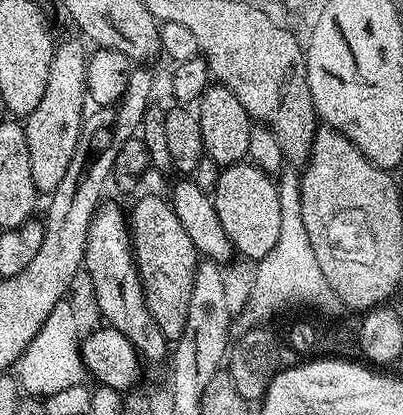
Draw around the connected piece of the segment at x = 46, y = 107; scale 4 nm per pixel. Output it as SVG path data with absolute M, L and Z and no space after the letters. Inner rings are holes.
M66 38L63 42L61 39L55 45L52 68L48 68L48 84L44 87L44 96L36 112L25 115L23 121L33 183L36 184L39 193L46 196L51 195L58 188L58 184L66 173L77 138L81 134L84 111L88 106L86 92L88 50L82 47L83 39L78 38Z

